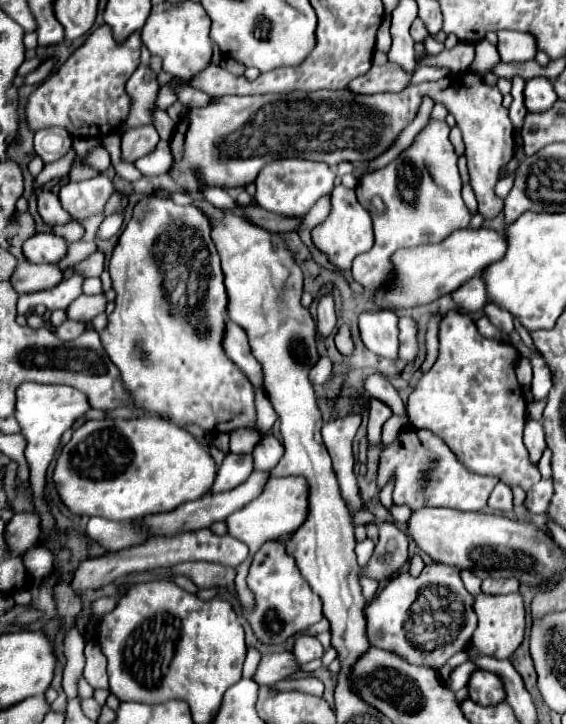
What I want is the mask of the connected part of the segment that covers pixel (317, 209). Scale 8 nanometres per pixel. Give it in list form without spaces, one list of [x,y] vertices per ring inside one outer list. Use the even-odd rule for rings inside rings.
[[[325,195],[320,198],[315,205],[310,209],[309,213],[304,216],[304,224],[301,224],[300,230],[312,229],[329,215],[331,209],[330,195]]]

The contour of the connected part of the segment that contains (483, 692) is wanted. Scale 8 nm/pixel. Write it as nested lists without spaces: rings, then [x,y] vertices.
[[[474,670],[468,680],[468,694],[476,704],[492,706],[506,698],[502,680],[486,670]]]

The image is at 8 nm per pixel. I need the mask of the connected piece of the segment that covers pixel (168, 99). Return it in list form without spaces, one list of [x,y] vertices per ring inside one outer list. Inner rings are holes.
[[[162,86],[162,88],[160,88],[160,96],[158,96],[158,108],[160,108],[160,110],[166,110],[166,108],[172,106],[174,102],[176,102],[174,92],[172,92],[168,86],[166,86],[166,88]]]

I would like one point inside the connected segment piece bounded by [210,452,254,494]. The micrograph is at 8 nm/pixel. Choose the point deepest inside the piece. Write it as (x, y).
(235, 469)

